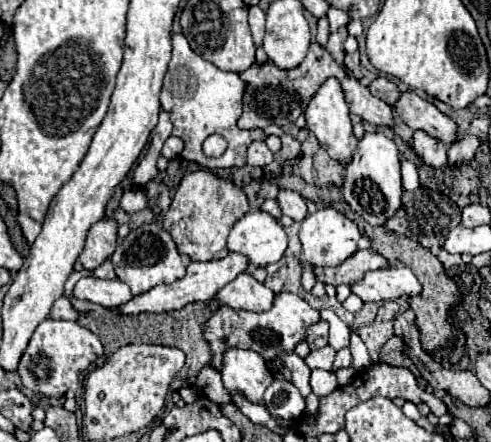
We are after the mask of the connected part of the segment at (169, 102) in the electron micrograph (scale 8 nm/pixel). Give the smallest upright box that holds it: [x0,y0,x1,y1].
[161,34,267,168]

